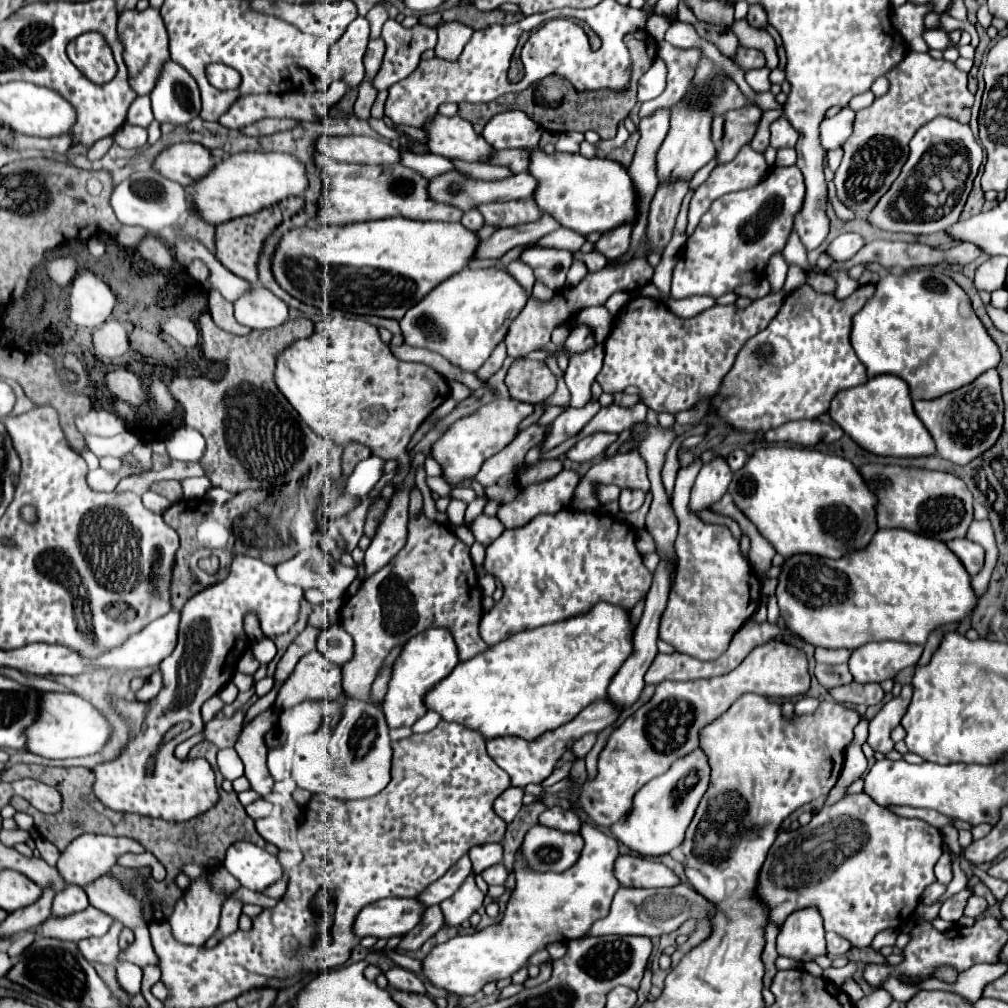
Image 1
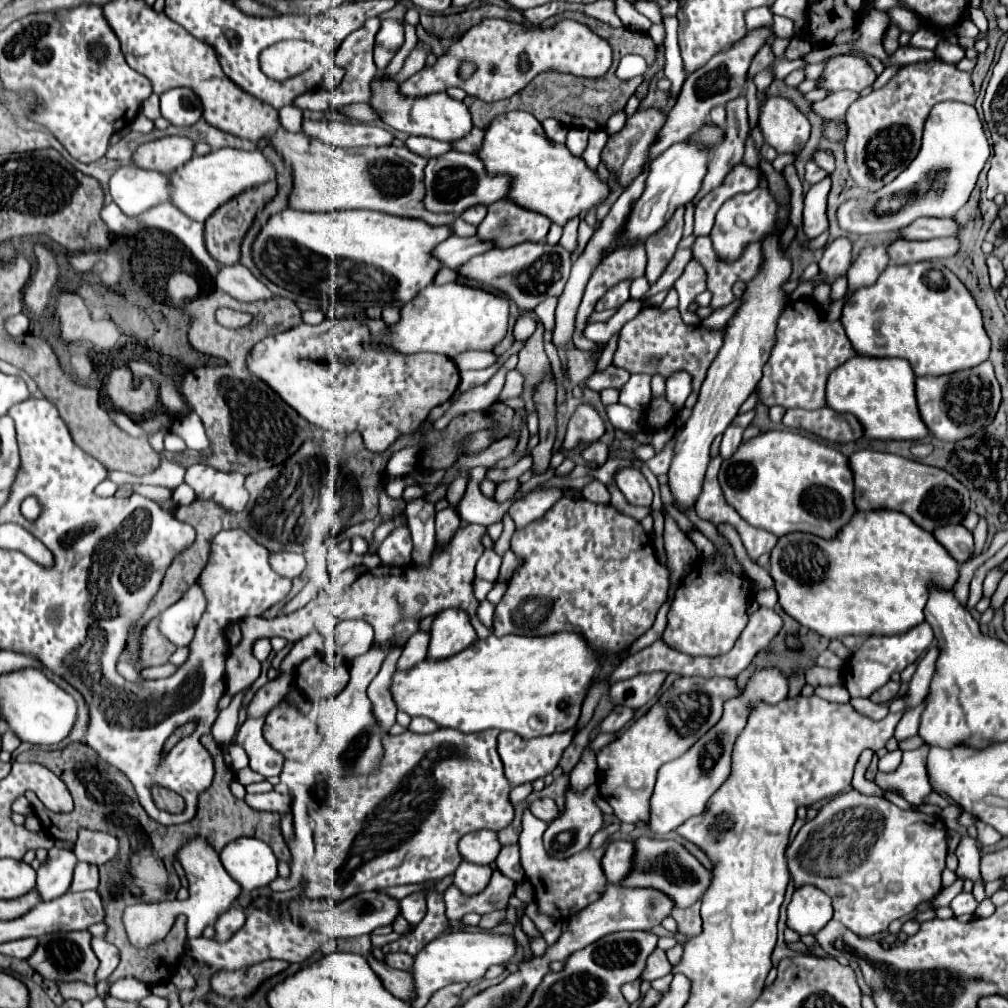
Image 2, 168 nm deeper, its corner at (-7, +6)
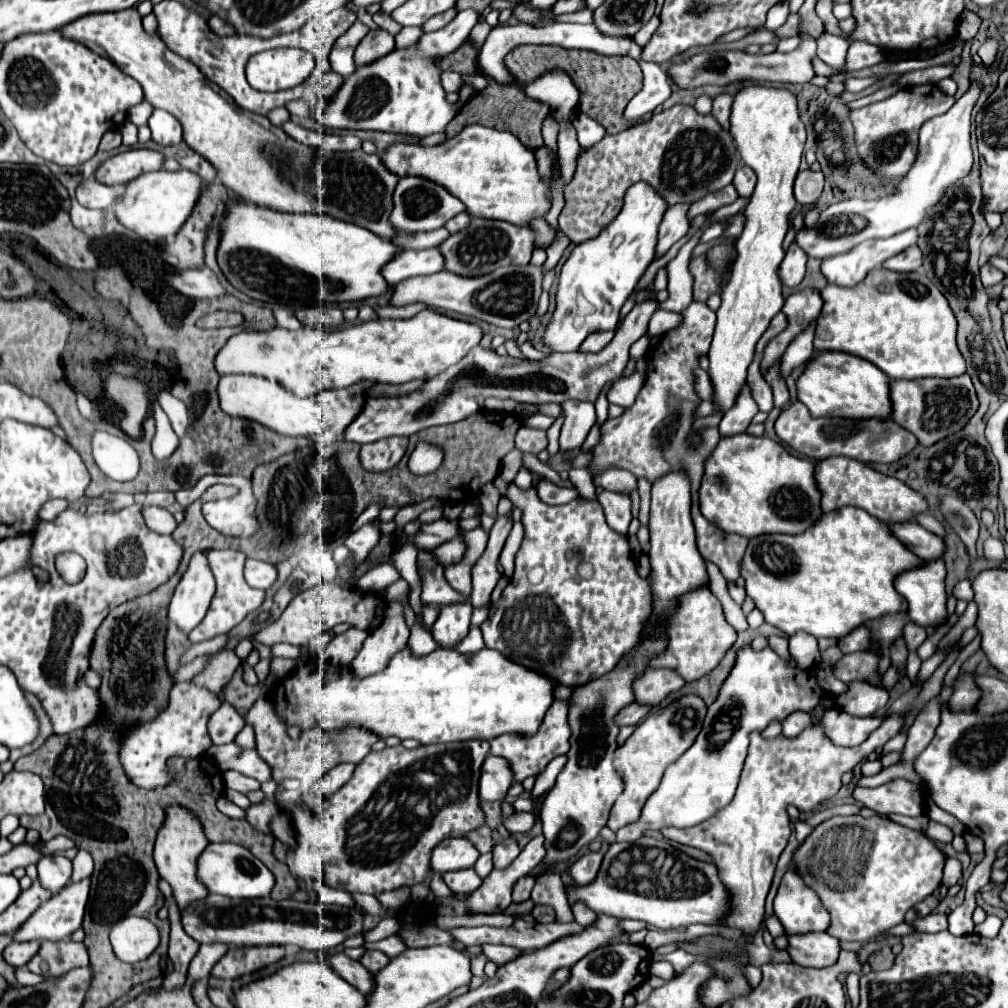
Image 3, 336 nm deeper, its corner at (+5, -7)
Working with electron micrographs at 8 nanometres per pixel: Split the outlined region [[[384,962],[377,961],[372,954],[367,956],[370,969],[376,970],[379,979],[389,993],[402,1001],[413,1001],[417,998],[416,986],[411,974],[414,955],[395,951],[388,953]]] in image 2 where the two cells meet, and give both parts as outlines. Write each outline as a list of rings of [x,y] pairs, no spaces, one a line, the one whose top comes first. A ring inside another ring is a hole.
[[[395,951],[394,953],[391,952],[384,956],[384,963],[390,968],[410,973],[412,972],[414,955],[408,955],[408,953],[402,953],[402,951]]]
[[[372,954],[368,955],[367,959],[370,969],[376,970],[379,979],[381,979],[383,986],[389,993],[407,1002],[417,998],[416,986],[410,972],[390,968],[384,962],[377,961]]]

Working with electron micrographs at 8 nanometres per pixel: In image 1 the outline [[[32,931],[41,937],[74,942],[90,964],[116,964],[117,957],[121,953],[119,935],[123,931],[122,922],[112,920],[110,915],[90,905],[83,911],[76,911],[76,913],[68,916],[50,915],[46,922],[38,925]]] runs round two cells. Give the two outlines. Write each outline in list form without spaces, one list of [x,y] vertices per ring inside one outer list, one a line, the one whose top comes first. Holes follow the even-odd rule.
[[[88,905],[83,911],[68,916],[50,915],[49,919],[33,929],[38,936],[71,941],[77,944],[82,939],[100,937],[111,927],[110,915]]]
[[[112,920],[110,930],[106,934],[82,939],[77,943],[77,947],[90,964],[116,964],[121,953],[119,935],[122,931],[122,922]]]

